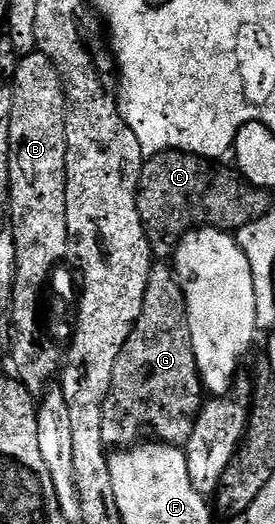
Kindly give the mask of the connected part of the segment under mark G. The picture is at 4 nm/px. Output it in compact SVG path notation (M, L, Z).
M152 268L143 310L117 367L113 367L113 383L103 411L104 443L107 447L127 447L144 436L143 429L152 429L158 440L183 447L193 435L195 418L204 404L205 390L193 355L183 287L174 268Z

